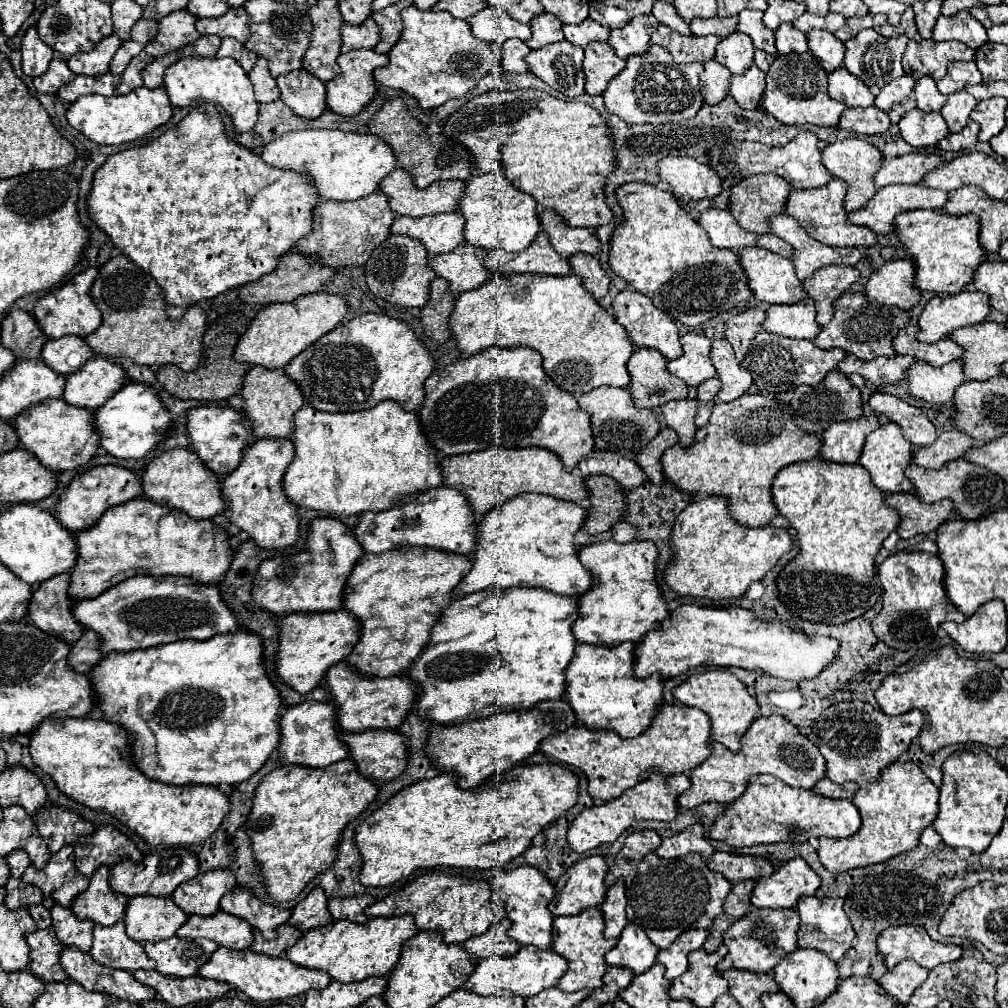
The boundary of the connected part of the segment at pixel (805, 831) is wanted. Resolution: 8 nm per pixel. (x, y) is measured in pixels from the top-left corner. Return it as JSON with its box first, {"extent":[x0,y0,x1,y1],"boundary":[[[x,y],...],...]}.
{"extent":[710,776,860,848],"boundary":[[[754,776],[748,790],[720,816],[710,828],[710,840],[726,842],[732,848],[746,848],[756,844],[800,844],[808,838],[850,838],[860,830],[860,812],[848,800],[830,800],[814,794],[812,790],[790,788],[774,776]]]}

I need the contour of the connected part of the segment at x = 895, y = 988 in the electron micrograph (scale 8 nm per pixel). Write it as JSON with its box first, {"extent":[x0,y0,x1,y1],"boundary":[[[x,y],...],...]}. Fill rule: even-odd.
{"extent":[878,960,928,1004],"boundary":[[[912,960],[896,964],[892,970],[888,970],[878,984],[892,996],[896,1004],[906,1004],[914,990],[926,980],[928,970],[924,970],[920,964],[914,964]]]}

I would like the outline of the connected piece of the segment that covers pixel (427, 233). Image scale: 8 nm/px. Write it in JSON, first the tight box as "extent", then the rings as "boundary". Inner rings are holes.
{"extent":[392,212,464,256],"boundary":[[[460,212],[422,218],[398,216],[392,224],[392,234],[406,234],[422,240],[430,256],[446,254],[464,244],[464,216]]]}

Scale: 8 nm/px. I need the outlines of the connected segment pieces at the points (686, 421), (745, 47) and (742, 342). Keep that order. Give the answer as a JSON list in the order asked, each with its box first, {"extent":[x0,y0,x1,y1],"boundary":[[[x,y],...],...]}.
[{"extent":[662,398,698,446],"boundary":[[[684,398],[684,400],[674,400],[664,404],[662,410],[662,420],[666,422],[668,428],[676,430],[680,436],[680,444],[688,446],[694,440],[696,434],[696,426],[694,426],[694,418],[696,418],[696,406],[698,400],[692,398]]]},{"extent":[714,32,754,74],"boundary":[[[734,32],[726,38],[722,38],[716,48],[714,60],[720,62],[722,66],[726,66],[732,74],[742,74],[744,70],[748,70],[754,64],[752,40],[748,40],[748,36],[740,34],[740,32]]]},{"extent":[726,308,766,360],"boundary":[[[748,308],[746,312],[734,316],[728,320],[728,328],[726,328],[726,338],[730,340],[736,358],[744,360],[744,356],[748,354],[748,348],[752,344],[752,338],[762,332],[762,322],[764,322],[766,310],[762,308]]]}]

